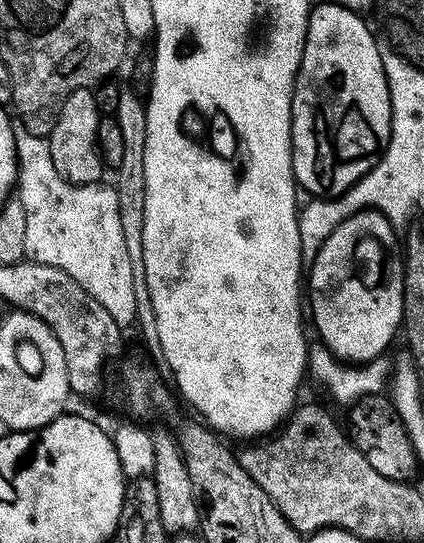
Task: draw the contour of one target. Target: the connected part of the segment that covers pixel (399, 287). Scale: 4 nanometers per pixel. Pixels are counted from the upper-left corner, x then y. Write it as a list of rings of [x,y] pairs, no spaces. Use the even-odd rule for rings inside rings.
[[[364,209],[331,231],[308,266],[307,305],[313,308],[317,337],[343,362],[368,363],[382,356],[402,328],[405,267],[397,233],[377,209]]]

